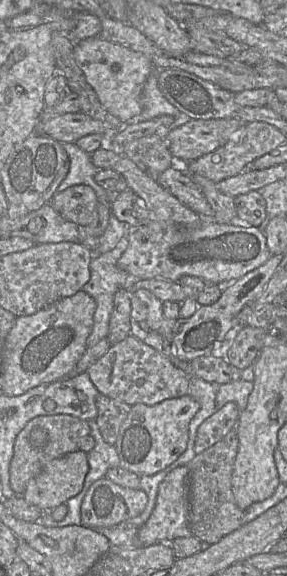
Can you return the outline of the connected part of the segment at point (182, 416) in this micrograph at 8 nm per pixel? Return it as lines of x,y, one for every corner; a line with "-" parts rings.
190,395
166,399
156,405
135,404
121,424
114,447
122,468
138,476
167,471
185,452
189,424
200,408

